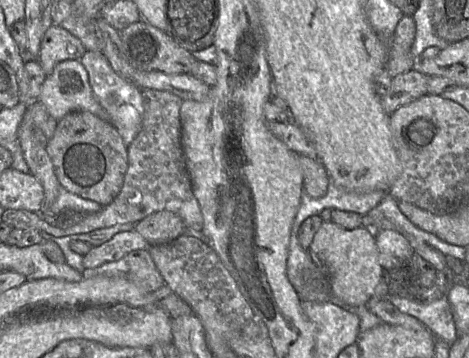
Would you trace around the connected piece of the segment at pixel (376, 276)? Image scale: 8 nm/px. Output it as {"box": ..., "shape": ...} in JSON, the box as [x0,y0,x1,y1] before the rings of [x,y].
{"box":[308,221,383,306],"shape":[[[333,221],[320,225],[308,249],[313,260],[321,265],[330,282],[331,293],[351,306],[365,306],[382,279],[383,267],[375,238],[365,226],[345,229]]]}

